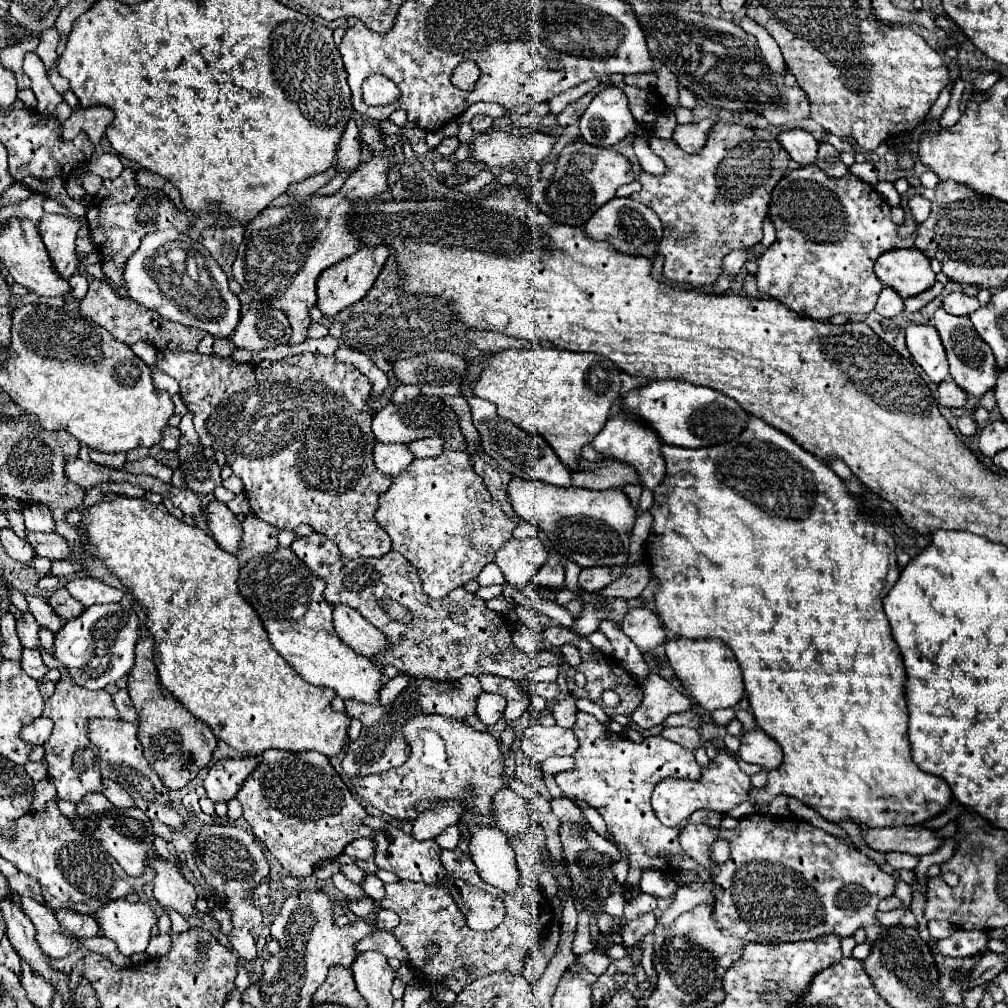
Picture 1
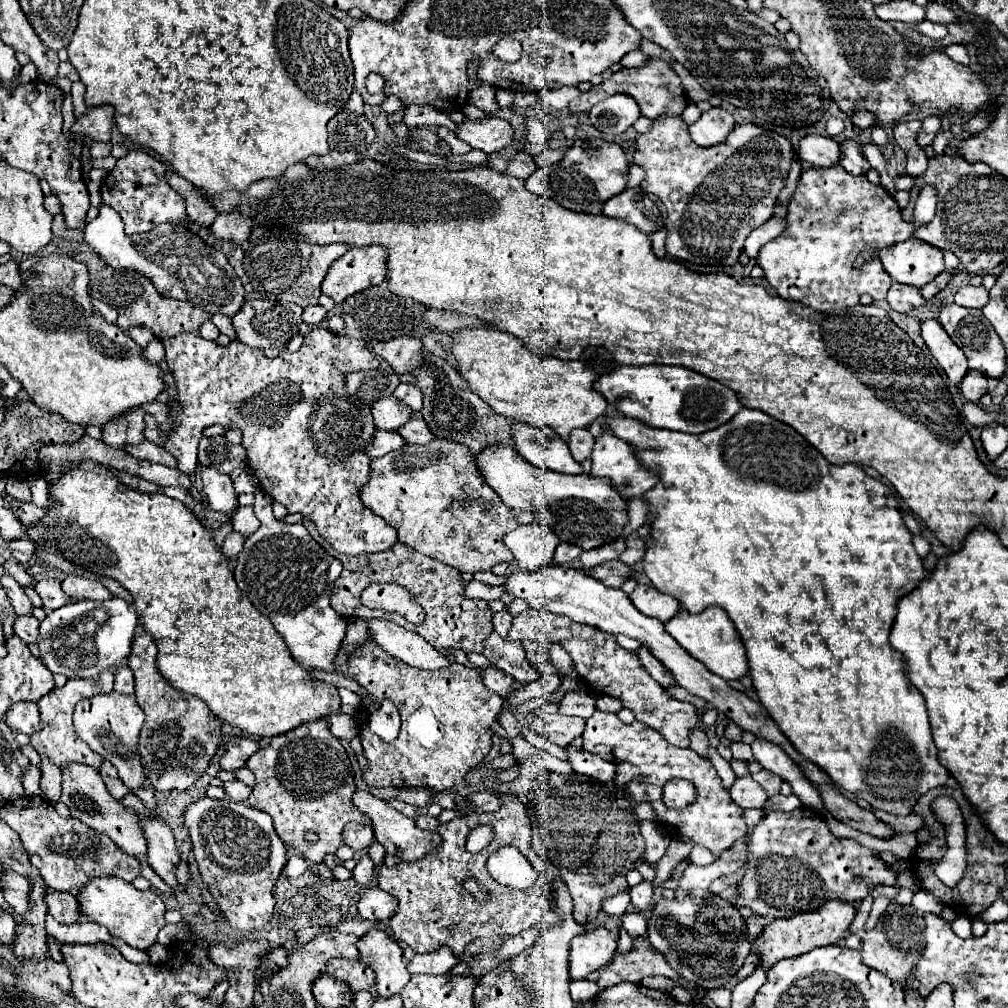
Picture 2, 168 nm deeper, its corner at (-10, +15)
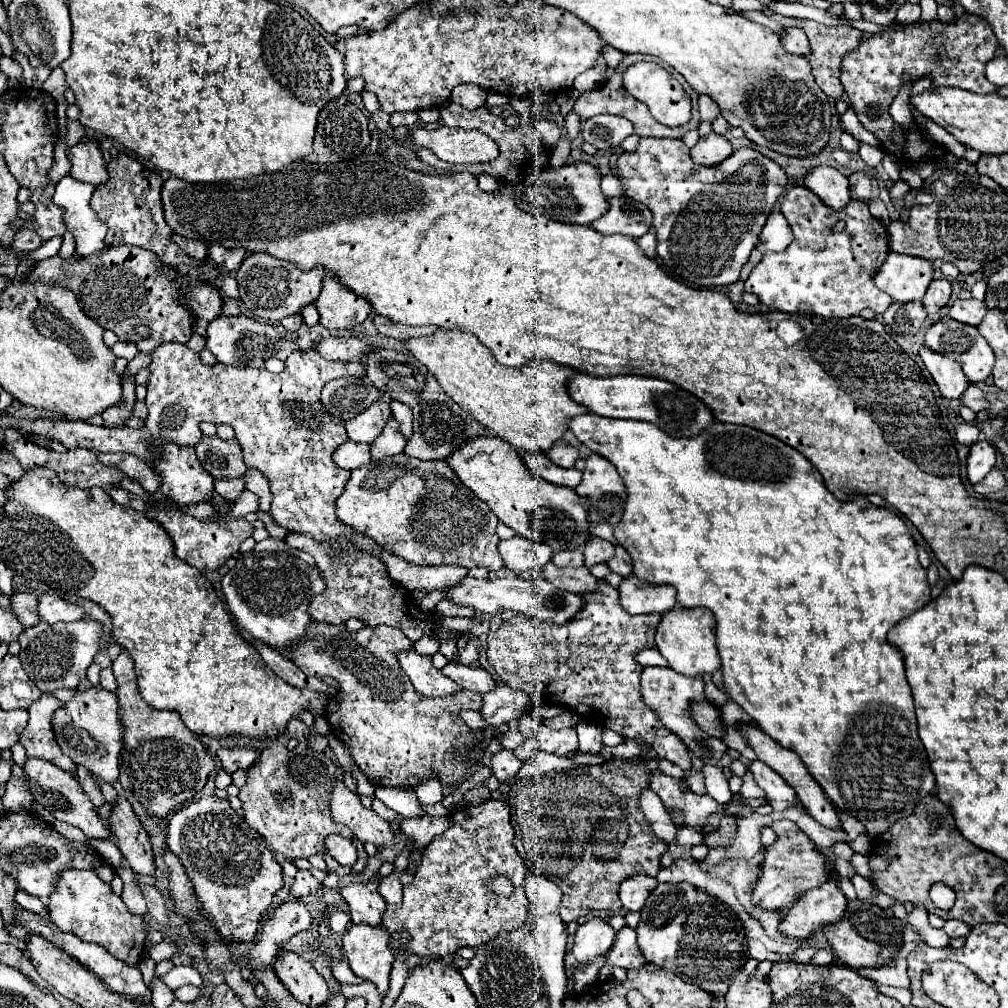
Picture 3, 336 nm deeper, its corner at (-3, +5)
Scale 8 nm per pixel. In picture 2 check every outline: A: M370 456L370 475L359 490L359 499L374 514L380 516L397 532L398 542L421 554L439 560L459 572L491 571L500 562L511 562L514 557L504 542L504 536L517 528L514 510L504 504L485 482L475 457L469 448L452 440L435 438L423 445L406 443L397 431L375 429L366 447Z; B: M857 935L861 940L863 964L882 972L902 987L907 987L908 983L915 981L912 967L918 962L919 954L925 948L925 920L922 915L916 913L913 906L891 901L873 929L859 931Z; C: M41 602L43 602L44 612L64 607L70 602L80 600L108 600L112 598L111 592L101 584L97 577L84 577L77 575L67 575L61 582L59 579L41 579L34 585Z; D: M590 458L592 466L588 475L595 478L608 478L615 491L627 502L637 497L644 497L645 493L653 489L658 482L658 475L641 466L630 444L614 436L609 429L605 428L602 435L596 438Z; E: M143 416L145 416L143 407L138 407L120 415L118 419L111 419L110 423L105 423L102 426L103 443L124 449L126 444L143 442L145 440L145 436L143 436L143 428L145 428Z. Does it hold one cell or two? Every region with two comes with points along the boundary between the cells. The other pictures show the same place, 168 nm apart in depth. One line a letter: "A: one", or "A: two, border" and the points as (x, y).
A: two, border (406, 443), (384, 455), (370, 459)
B: one
C: two, border (60, 581), (60, 588), (72, 601)
D: one
E: one

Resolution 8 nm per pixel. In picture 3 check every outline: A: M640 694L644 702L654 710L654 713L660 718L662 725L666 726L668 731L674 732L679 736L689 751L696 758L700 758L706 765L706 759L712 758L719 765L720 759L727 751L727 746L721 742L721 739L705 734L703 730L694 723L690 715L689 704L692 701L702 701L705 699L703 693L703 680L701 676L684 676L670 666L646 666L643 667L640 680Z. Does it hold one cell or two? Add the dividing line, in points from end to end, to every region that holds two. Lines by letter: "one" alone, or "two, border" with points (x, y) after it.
A: one

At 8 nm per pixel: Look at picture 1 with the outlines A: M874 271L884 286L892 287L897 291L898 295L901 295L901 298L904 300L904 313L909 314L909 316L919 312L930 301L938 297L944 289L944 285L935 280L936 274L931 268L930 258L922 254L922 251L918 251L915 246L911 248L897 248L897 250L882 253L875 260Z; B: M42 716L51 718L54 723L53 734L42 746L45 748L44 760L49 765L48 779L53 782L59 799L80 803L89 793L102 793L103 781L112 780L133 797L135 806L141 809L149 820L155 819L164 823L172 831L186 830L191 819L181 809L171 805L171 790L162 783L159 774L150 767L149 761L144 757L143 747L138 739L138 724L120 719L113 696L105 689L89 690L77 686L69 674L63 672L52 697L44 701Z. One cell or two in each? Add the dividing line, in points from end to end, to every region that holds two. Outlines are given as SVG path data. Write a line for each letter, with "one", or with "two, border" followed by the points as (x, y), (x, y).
A: two, border (936, 281), (918, 294), (909, 296), (904, 300)
B: two, border (119, 719), (93, 718), (88, 723), (87, 736), (99, 751), (99, 771), (103, 780)

